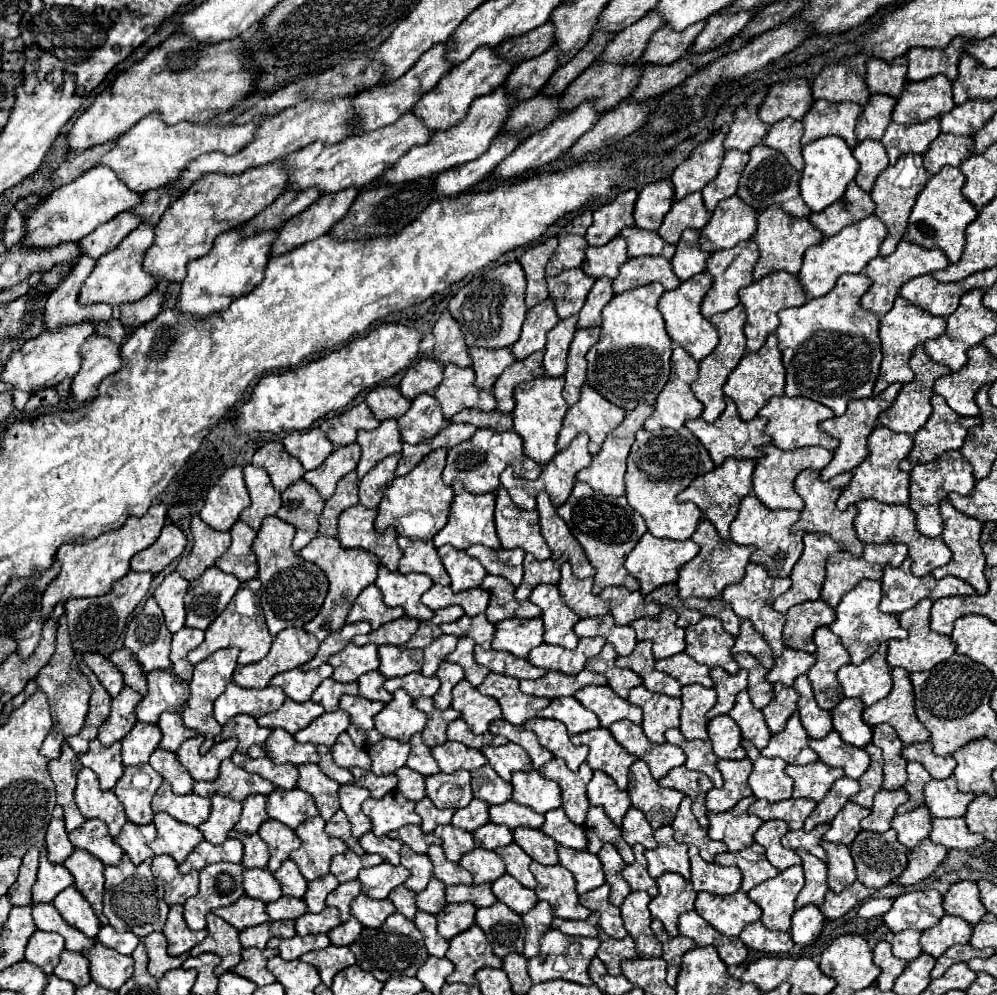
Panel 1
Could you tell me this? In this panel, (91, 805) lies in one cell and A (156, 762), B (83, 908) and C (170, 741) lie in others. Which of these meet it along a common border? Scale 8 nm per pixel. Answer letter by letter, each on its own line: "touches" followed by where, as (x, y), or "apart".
A: apart
B: apart
C: apart

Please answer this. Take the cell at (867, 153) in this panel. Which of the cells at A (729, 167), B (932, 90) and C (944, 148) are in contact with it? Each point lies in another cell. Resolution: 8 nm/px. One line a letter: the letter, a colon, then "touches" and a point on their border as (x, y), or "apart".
A: apart
B: apart
C: apart

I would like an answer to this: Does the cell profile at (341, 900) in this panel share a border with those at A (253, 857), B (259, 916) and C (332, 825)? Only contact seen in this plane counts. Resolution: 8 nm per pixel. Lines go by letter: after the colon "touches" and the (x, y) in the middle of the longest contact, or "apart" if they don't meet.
A: apart
B: apart
C: apart

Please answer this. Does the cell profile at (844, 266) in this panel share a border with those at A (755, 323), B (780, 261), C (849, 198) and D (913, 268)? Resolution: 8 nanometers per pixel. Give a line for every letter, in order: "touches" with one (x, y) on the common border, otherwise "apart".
A: touches (800, 287)
B: touches (805, 251)
C: touches (847, 225)
D: touches (869, 261)

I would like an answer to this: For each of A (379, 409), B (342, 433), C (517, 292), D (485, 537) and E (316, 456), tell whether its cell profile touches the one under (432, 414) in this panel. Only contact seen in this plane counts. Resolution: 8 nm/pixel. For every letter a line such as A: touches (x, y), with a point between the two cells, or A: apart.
A: touches (406, 411)
B: apart
C: apart
D: apart
E: apart

